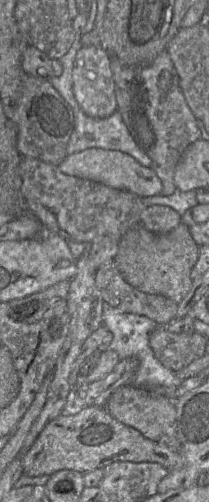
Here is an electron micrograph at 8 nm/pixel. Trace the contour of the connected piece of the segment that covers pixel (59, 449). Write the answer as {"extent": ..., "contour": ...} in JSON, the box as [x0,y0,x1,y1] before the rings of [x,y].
{"extent":[21,405,183,477],"contour":[[[95,405],[63,412],[46,424],[31,448],[21,454],[23,474],[31,477],[50,476],[63,469],[87,473],[116,461],[154,462],[168,471],[183,465],[178,450],[144,437],[136,429],[117,421],[104,406]]]}

